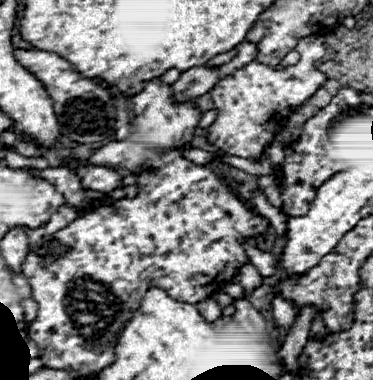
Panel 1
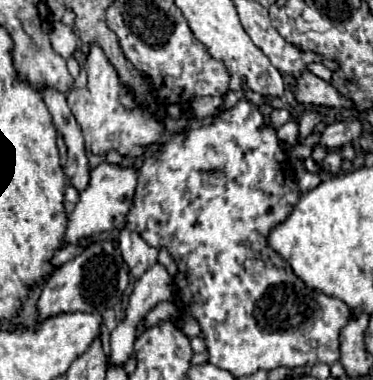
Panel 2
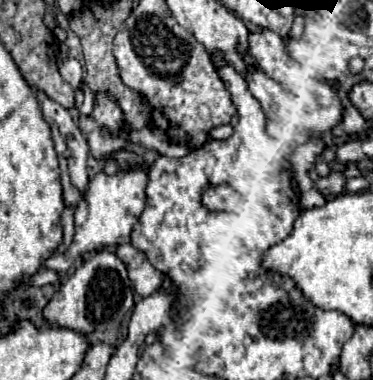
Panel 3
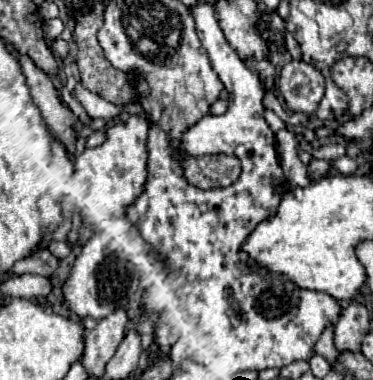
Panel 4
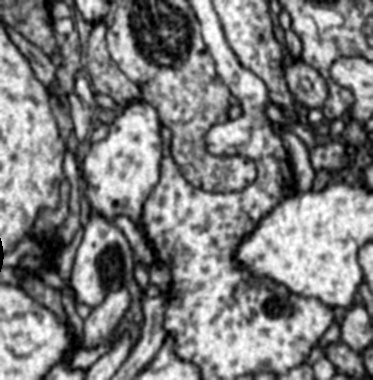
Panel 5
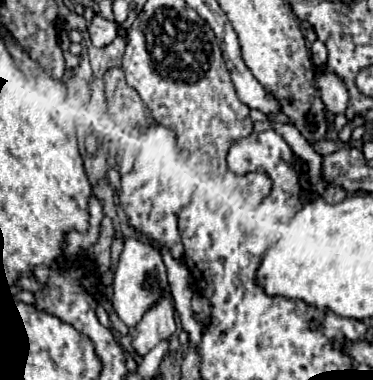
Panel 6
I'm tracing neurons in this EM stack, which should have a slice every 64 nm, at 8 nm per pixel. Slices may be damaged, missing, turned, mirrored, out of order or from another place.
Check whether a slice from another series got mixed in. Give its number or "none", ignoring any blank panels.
none

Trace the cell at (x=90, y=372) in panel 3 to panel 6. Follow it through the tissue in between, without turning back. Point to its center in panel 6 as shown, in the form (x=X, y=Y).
(x=159, y=324)

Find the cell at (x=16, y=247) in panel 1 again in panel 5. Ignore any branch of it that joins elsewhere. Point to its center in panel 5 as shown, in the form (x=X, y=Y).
(x=168, y=376)

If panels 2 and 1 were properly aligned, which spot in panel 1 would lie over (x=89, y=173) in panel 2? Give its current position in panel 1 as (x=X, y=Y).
(x=194, y=90)

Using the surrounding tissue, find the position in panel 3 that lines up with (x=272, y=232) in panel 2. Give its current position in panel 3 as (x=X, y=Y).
(x=282, y=245)

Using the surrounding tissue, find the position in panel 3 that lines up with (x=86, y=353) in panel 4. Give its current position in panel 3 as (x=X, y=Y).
(x=80, y=367)

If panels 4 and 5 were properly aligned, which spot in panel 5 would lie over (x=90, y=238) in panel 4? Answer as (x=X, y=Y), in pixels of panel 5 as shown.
(x=87, y=229)

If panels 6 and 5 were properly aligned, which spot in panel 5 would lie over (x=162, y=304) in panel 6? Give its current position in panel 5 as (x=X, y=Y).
(x=122, y=282)

